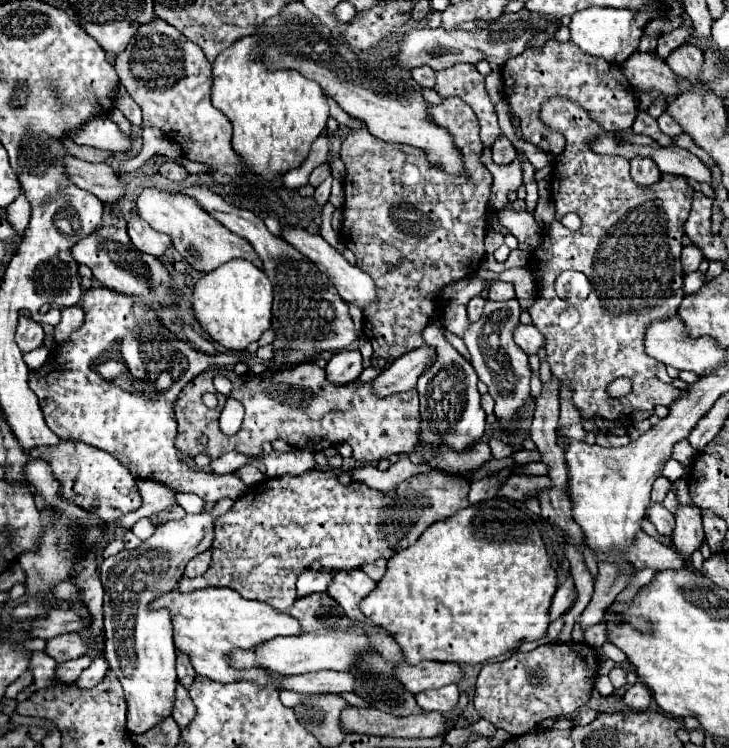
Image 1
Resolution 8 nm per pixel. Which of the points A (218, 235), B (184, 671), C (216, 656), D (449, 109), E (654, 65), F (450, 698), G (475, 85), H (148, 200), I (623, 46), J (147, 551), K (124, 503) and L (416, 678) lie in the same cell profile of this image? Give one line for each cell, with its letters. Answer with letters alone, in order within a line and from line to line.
A H
B
C
D
E
F
G
I
J
K
L

